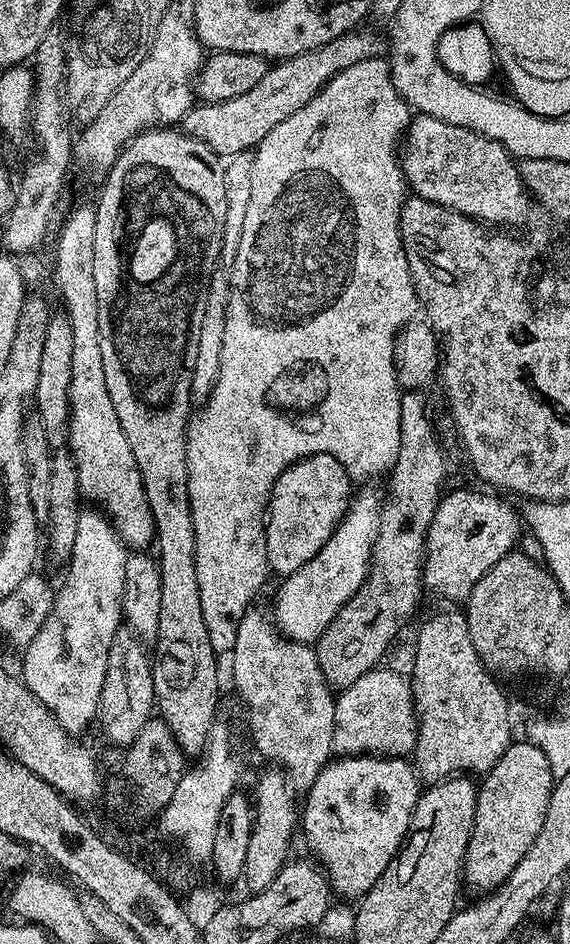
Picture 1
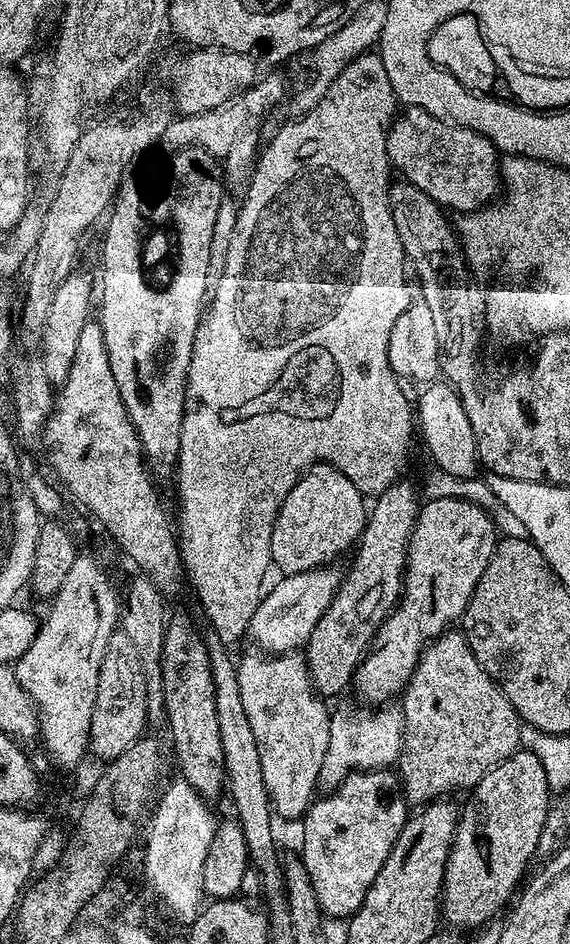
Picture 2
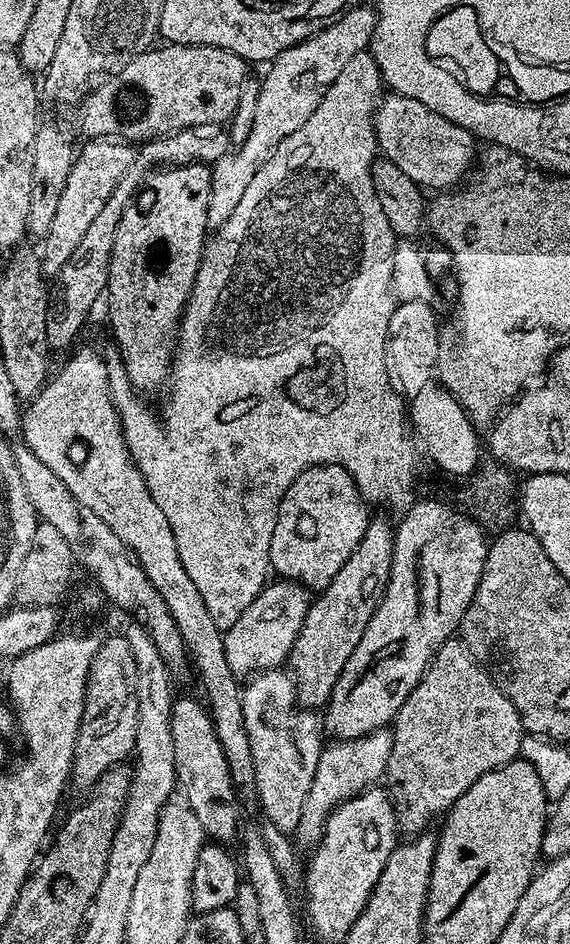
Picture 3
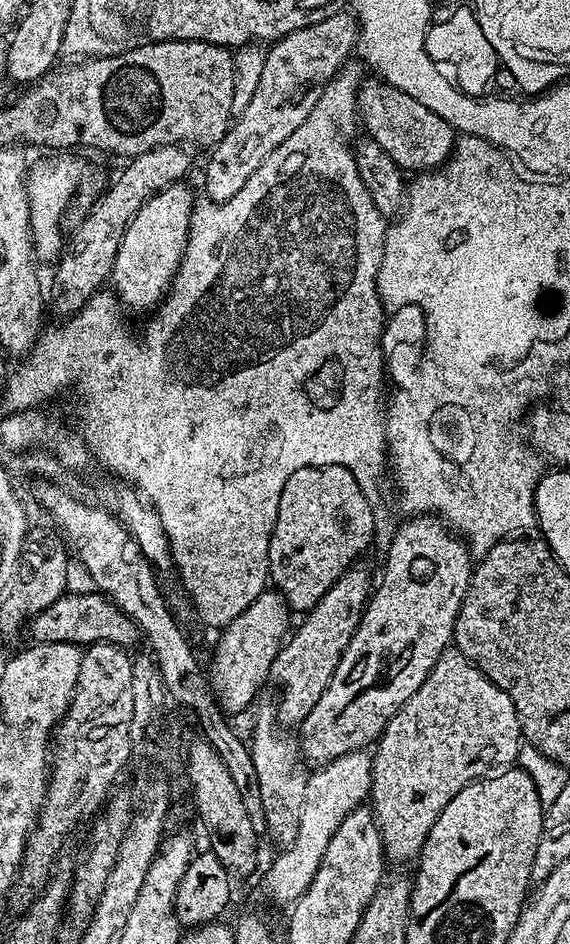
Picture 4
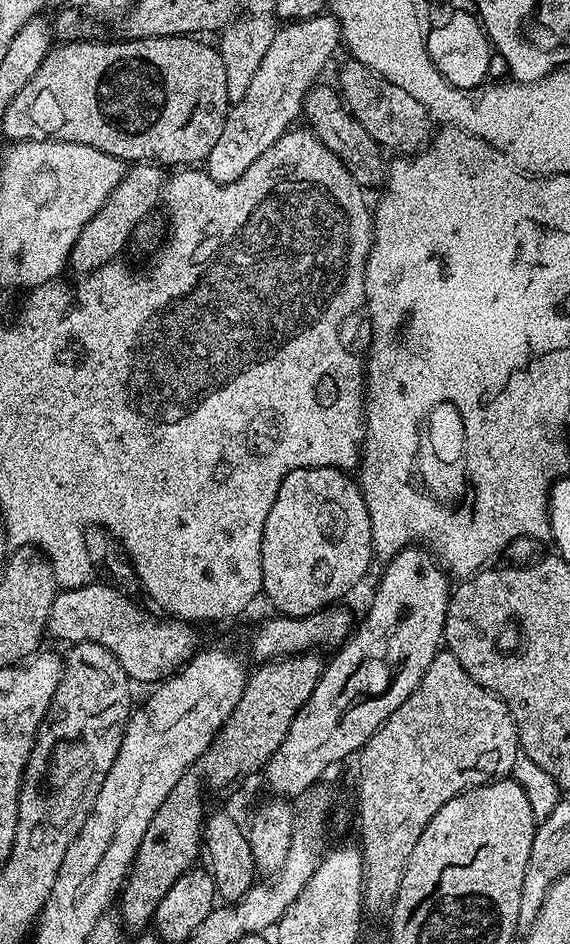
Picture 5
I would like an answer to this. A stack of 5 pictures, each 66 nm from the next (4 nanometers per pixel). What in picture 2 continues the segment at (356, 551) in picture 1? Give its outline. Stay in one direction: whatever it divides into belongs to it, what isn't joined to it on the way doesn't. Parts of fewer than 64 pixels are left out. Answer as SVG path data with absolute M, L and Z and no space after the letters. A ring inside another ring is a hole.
M325 566L322 568L311 568L305 572L294 572L284 574L279 577L281 580L261 595L260 604L254 610L254 618L250 618L248 623L247 635L254 643L257 649L263 650L268 654L292 654L297 650L303 649L308 643L310 634L314 634L314 626L318 626L318 622L322 618L322 614L326 614L326 610L330 606L330 602L336 596L337 590L340 589L342 572L336 569L336 566Z

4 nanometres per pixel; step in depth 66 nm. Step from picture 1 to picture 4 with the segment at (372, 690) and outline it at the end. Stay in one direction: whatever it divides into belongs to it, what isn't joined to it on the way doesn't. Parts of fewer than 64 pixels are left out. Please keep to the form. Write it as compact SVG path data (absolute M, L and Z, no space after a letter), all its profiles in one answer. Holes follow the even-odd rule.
M367 751L342 754L342 758L319 765L306 782L298 835L294 837L292 845L283 849L280 857L269 866L260 884L261 894L270 896L276 904L288 906L295 903L309 888L310 882L314 882L314 874L318 874L318 866L322 866L322 858L326 854L326 846L330 846L330 838L334 838L334 830L338 830L344 819L355 808L361 807L371 794L372 757Z

